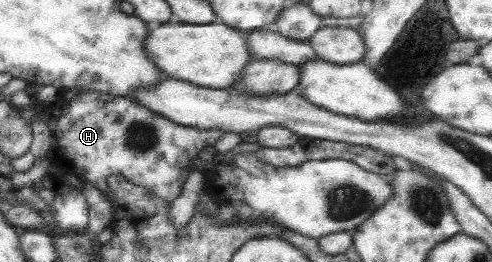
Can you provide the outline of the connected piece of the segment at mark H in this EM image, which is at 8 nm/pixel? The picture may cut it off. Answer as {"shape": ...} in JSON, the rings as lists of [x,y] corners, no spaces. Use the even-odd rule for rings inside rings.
{"shape":[[[82,90],[74,99],[67,101],[60,96],[48,106],[48,112],[54,116],[50,123],[49,157],[54,165],[66,170],[84,182],[90,182],[105,194],[108,192],[109,176],[122,176],[126,181],[143,187],[150,195],[162,201],[174,201],[183,188],[193,161],[201,149],[213,146],[225,133],[224,130],[199,130],[174,123],[162,115],[138,104],[132,97],[111,96],[100,91]]]}

